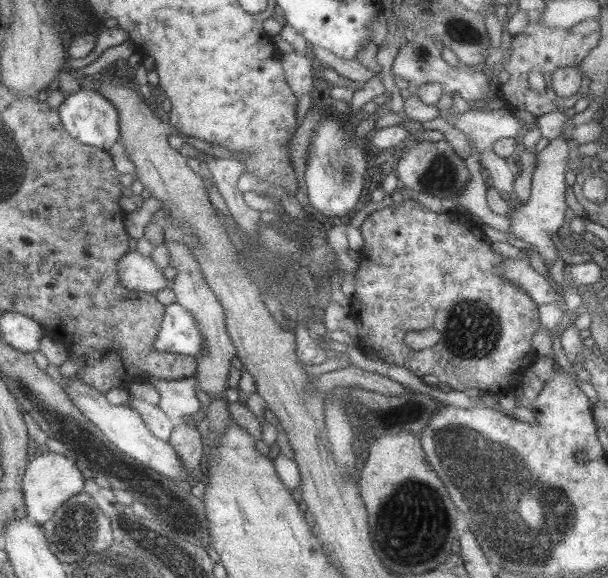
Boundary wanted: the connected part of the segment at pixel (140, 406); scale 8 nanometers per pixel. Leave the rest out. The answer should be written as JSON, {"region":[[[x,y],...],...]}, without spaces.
{"region":[[[128,392],[126,405],[137,411],[144,425],[149,432],[166,441],[171,434],[174,421],[172,421],[157,405],[153,405],[143,401],[143,399],[135,398]]]}

